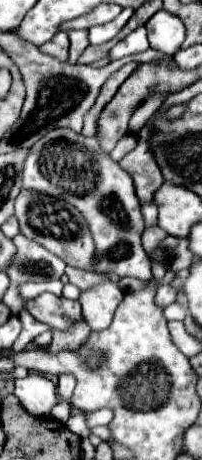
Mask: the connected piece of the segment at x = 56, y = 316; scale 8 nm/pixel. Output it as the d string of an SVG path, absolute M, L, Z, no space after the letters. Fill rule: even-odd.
M42 293L32 301L26 301L26 309L50 329L68 331L74 323L82 321L82 311L78 301L70 301L66 297L54 297L52 293Z

